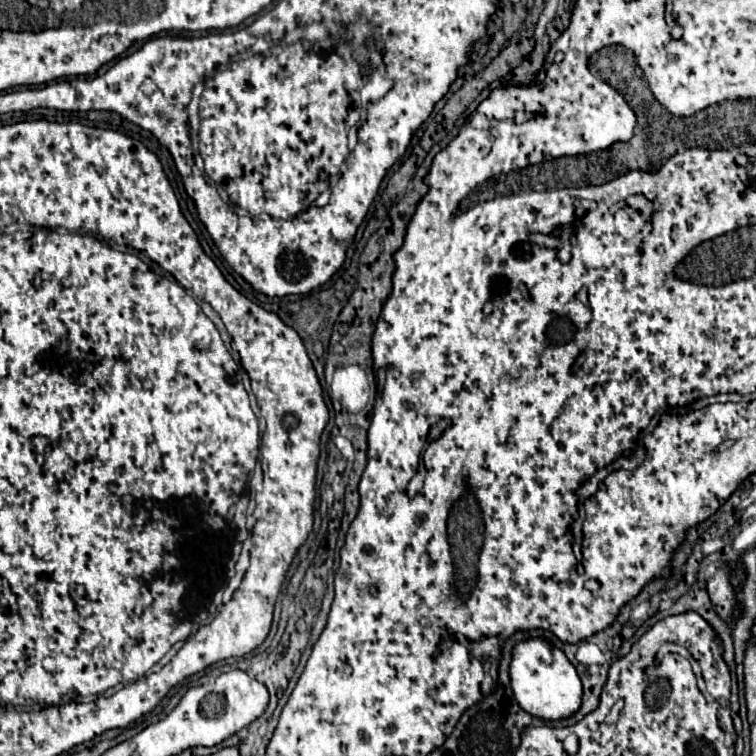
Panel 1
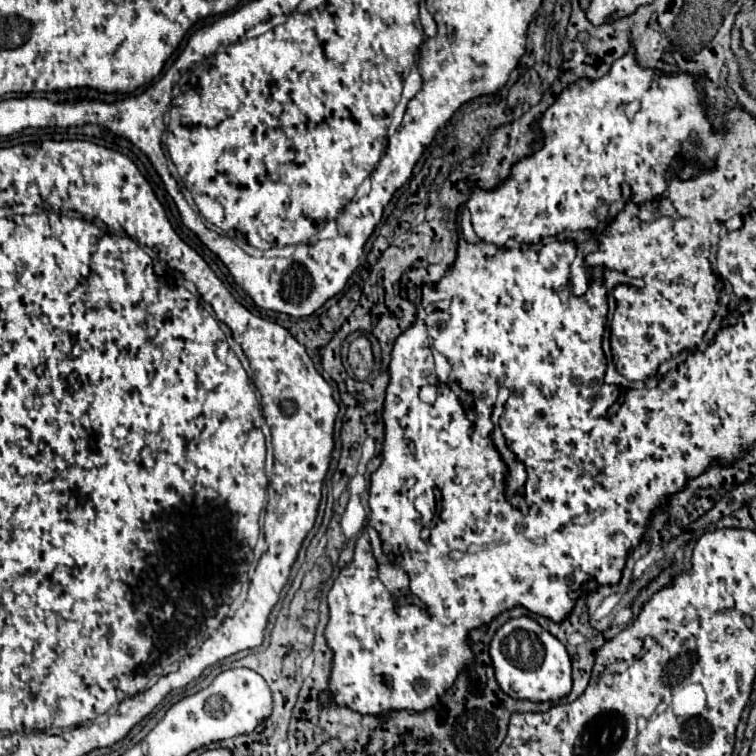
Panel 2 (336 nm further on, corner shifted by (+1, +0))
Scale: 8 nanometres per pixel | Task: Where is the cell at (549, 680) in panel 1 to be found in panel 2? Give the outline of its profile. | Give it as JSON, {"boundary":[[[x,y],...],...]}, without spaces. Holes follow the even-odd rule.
{"boundary":[[[531,617],[509,619],[491,639],[491,663],[499,687],[513,699],[559,701],[571,691],[571,659],[565,645]]]}

